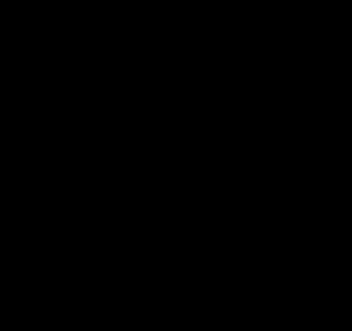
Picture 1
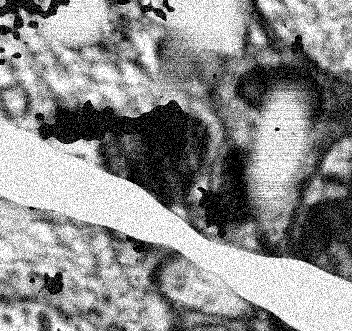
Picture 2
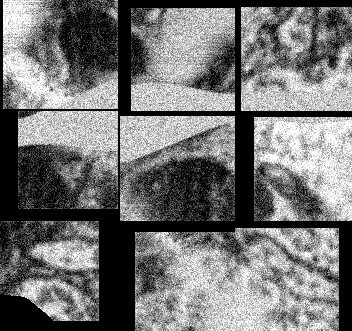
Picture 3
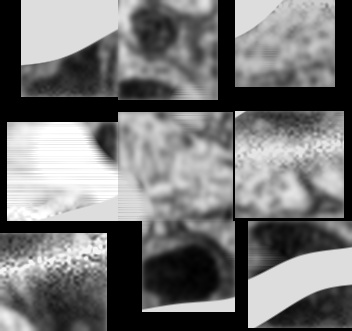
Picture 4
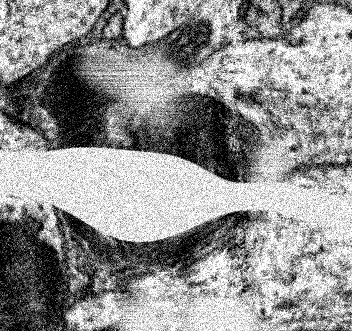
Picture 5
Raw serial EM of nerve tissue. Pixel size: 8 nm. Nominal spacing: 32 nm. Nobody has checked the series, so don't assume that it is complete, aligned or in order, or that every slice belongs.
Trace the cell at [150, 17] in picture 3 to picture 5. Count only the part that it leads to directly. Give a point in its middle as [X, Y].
[113, 31]

